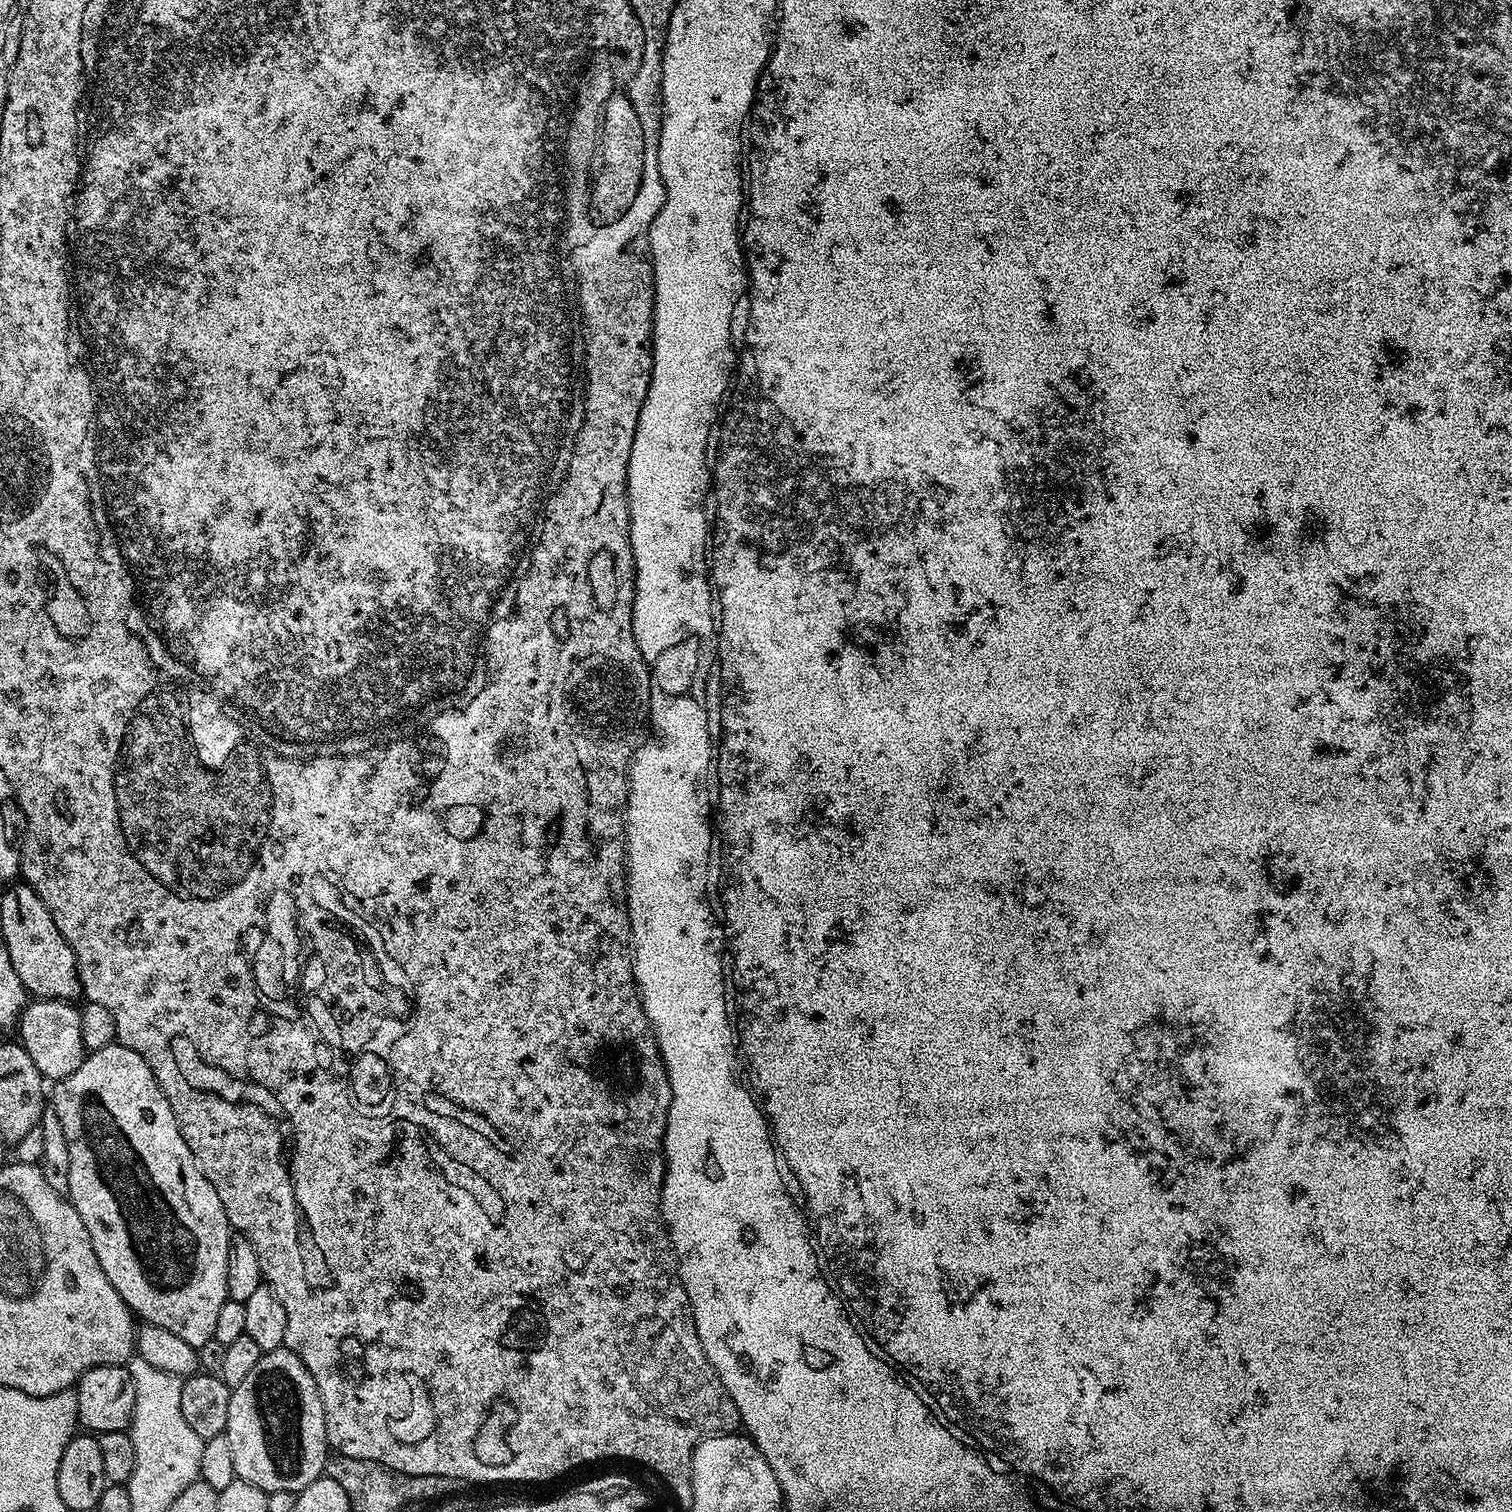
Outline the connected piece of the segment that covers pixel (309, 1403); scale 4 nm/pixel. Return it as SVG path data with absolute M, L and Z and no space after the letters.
M283 1346L263 1353L258 1366L254 1366L248 1377L237 1388L232 1389L226 1435L234 1457L237 1480L250 1482L264 1492L290 1490L297 1493L310 1486L310 1482L325 1475L330 1449L322 1398L310 1370L306 1370L304 1363Z

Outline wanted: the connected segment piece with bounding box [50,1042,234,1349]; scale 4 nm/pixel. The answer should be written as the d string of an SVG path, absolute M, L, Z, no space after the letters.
M122 1043L102 1046L102 1050L88 1052L82 1066L74 1070L66 1078L55 1081L50 1088L50 1106L58 1114L58 1122L62 1122L62 1134L66 1134L66 1146L70 1146L70 1182L66 1193L67 1199L78 1210L86 1230L90 1234L90 1242L94 1246L94 1254L98 1258L98 1266L102 1266L102 1274L110 1278L110 1286L126 1302L128 1309L141 1321L162 1326L162 1330L170 1330L170 1334L178 1334L182 1342L190 1342L190 1346L200 1348L205 1342L213 1340L214 1326L218 1322L218 1314L222 1306L229 1300L226 1290L226 1266L230 1258L230 1242L234 1232L226 1218L226 1210L222 1206L222 1198L218 1198L218 1190L202 1174L194 1154L190 1154L190 1146L180 1133L174 1110L166 1098L166 1094L158 1086L150 1066L142 1058L142 1054L134 1054Z

